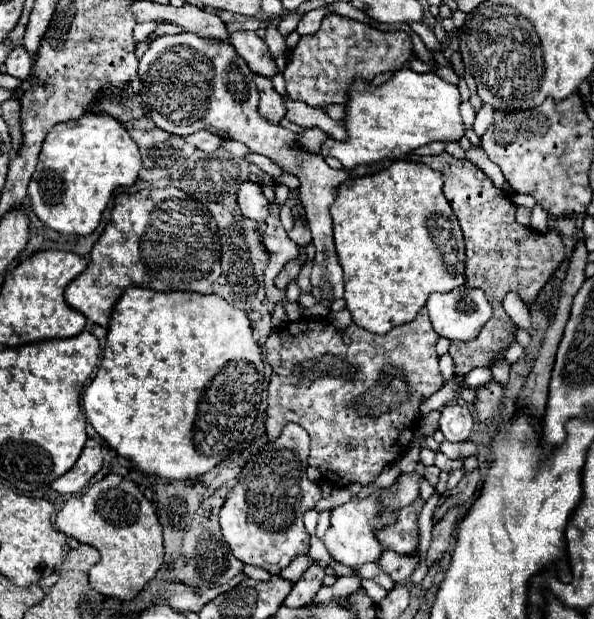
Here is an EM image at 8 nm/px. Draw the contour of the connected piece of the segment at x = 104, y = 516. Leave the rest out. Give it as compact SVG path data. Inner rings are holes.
M108 474L86 494L70 498L56 516L56 528L100 552L100 562L90 570L90 586L104 596L132 600L164 562L162 526L154 506L132 480L118 474Z

